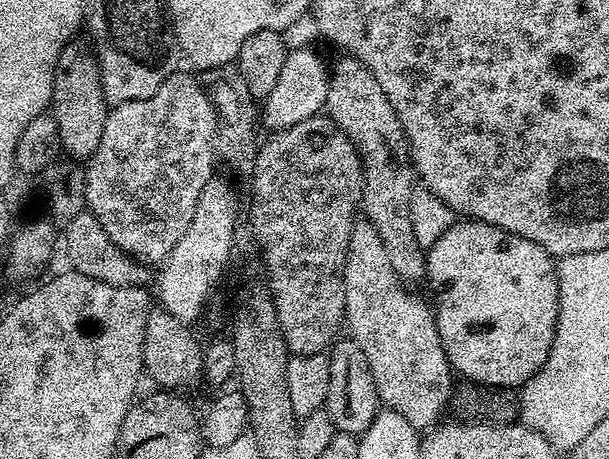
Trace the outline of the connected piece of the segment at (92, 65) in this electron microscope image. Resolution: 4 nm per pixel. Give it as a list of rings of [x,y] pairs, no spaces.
[[[75,38],[61,50],[55,67],[55,81],[49,109],[50,115],[54,116],[57,122],[57,134],[61,134],[62,151],[76,162],[90,160],[97,146],[101,146],[101,133],[105,131],[109,111],[99,81],[99,62],[92,45],[87,44],[82,44],[79,38]]]

